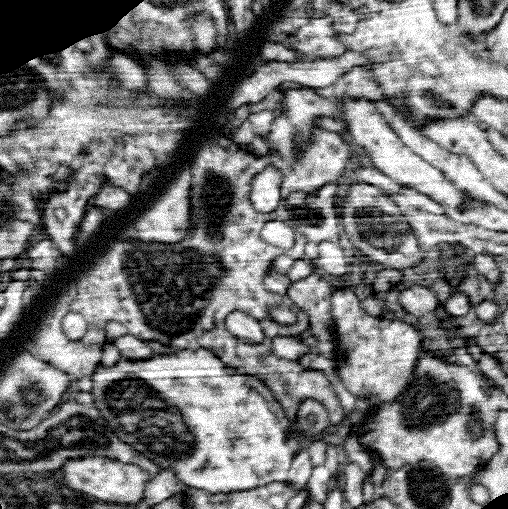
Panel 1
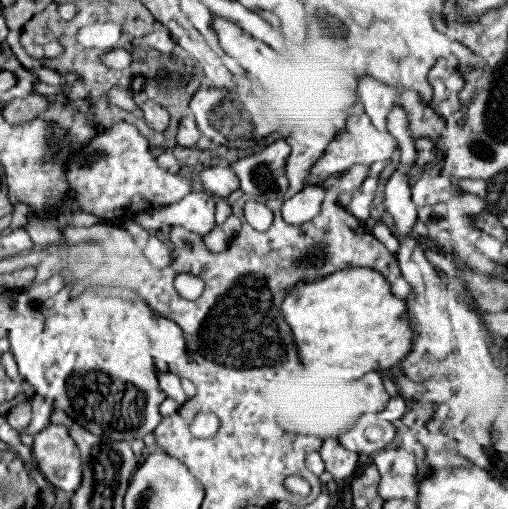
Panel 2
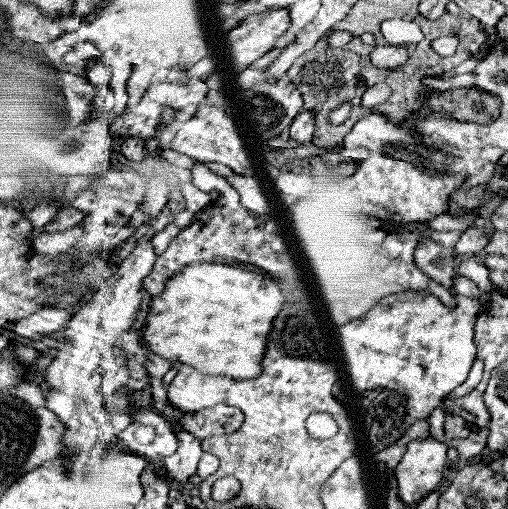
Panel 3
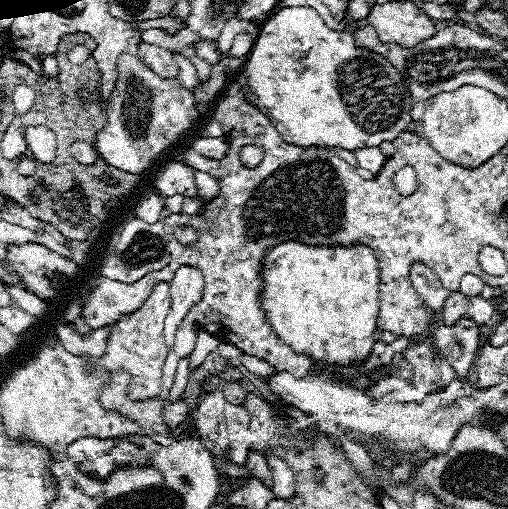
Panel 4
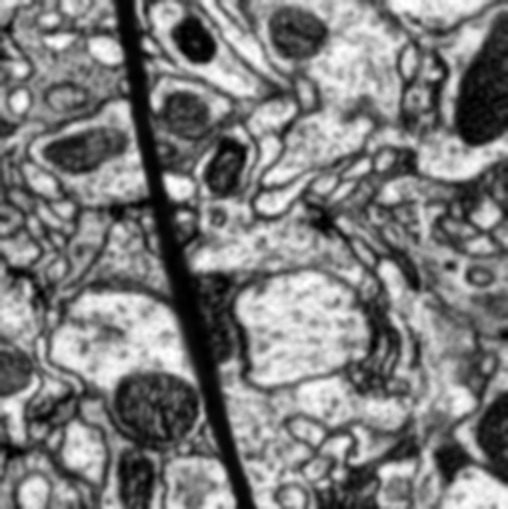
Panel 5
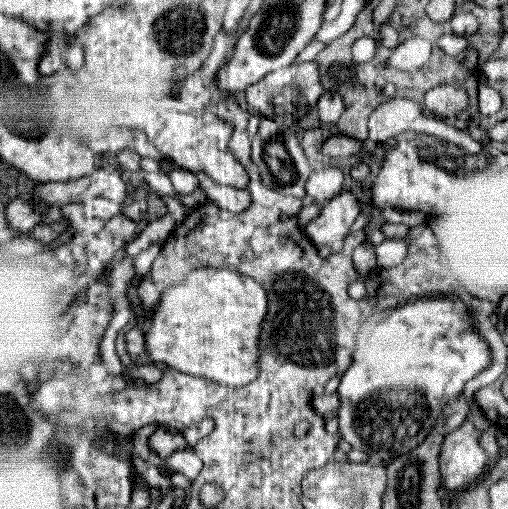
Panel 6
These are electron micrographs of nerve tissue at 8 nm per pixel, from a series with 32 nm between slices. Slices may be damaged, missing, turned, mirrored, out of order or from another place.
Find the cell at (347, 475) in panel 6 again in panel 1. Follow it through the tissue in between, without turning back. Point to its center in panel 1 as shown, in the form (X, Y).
(13, 389)

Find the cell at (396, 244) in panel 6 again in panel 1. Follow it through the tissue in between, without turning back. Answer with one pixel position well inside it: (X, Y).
(293, 349)

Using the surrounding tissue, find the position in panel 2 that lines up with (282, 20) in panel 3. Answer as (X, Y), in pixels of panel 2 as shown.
(210, 22)

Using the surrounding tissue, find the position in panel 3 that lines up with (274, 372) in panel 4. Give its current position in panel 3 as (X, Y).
(154, 258)

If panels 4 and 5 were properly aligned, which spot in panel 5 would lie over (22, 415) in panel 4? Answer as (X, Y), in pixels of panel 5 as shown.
(369, 16)

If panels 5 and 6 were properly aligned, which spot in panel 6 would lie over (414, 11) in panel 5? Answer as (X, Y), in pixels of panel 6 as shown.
(68, 6)

